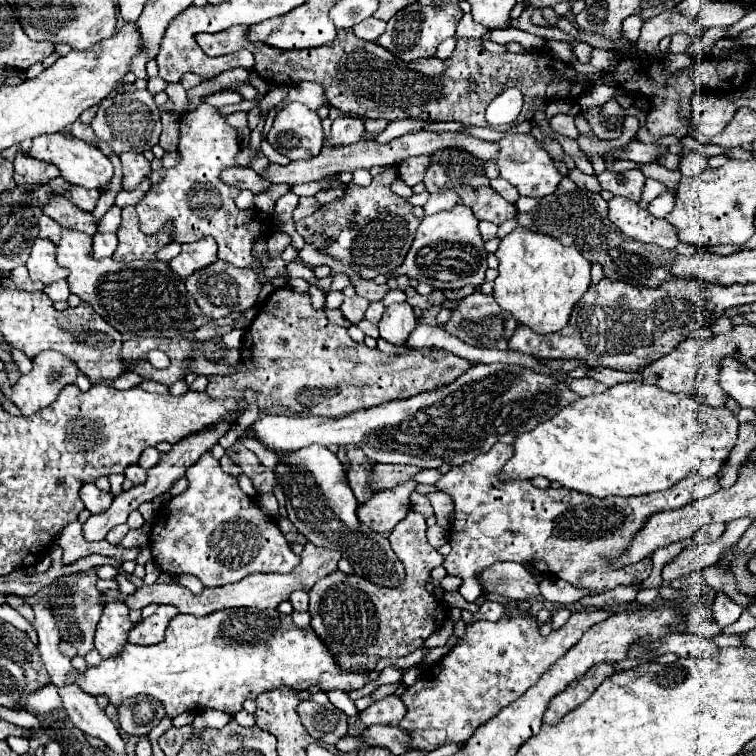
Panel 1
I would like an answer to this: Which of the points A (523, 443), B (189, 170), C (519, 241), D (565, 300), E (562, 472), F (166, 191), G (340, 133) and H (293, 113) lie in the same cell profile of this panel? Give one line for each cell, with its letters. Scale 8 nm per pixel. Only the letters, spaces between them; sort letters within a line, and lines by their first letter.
A E
B F
C D
G
H

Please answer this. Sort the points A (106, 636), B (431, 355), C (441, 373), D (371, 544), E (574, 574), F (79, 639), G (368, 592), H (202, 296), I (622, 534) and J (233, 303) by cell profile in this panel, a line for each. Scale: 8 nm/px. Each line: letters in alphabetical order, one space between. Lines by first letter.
A
B C
D
E I
F
G
H J

